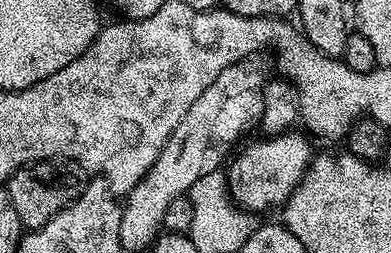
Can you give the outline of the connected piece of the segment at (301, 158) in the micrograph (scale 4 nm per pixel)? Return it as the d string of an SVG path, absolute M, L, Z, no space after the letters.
M287 131L259 138L251 145L243 144L228 165L228 184L234 204L255 215L261 215L265 209L277 210L285 206L286 200L306 174L312 156L311 138L305 132Z

